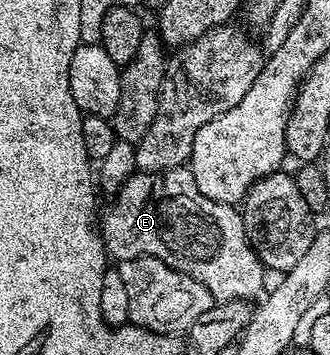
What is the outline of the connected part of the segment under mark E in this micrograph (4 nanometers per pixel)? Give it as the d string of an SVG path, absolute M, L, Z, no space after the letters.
M192 168L168 169L162 173L138 171L128 177L112 197L113 202L106 213L104 210L99 228L105 252L112 260L114 257L114 262L130 261L136 257L163 259L163 263L175 267L175 271L183 271L191 275L191 279L207 286L214 302L217 303L252 302L253 297L257 299L262 296L261 288L265 285L267 270L261 264L256 251L249 246L240 212L232 205L215 203L215 199L207 199L207 195L199 191L199 183L195 183Z

